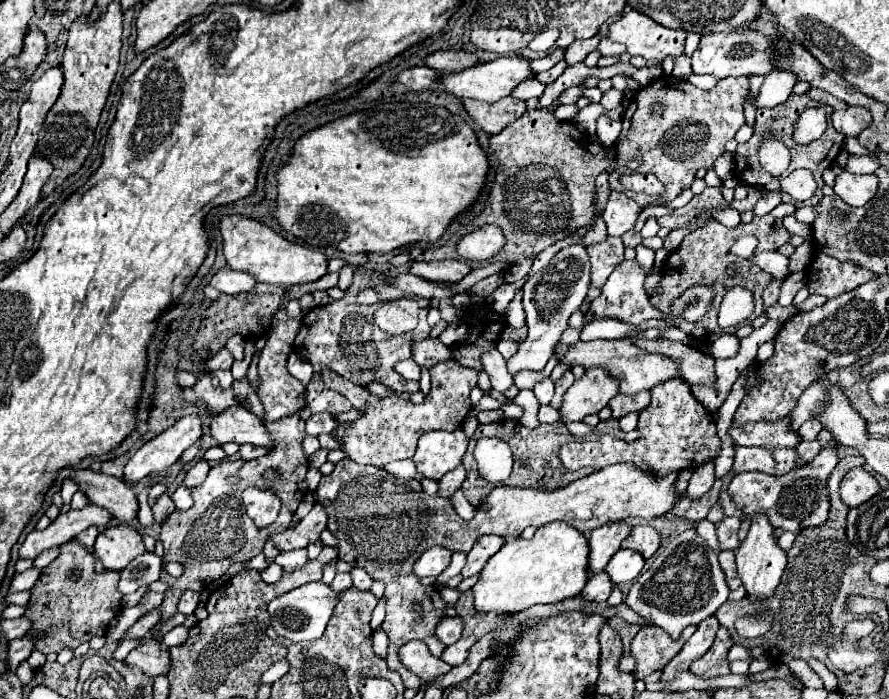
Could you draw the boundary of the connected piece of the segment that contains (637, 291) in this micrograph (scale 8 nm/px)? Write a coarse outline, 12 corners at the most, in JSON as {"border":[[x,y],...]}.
{"border":[[624,260],[590,306],[594,318],[628,324],[670,314],[656,312],[644,292],[644,272]]}

